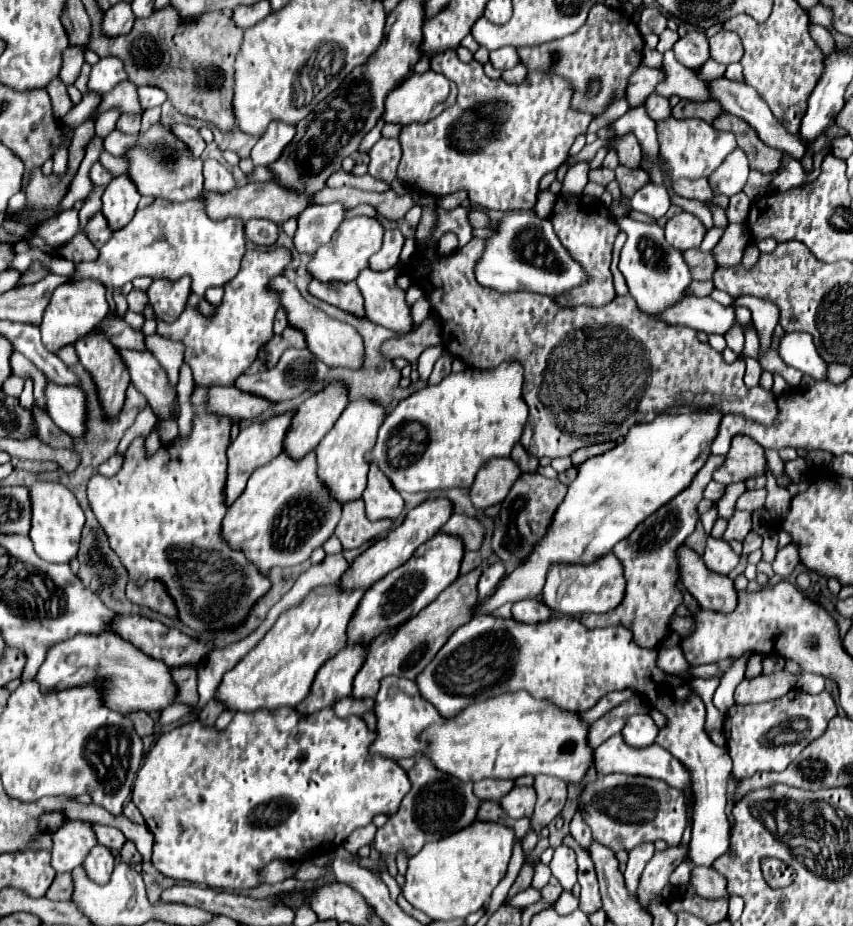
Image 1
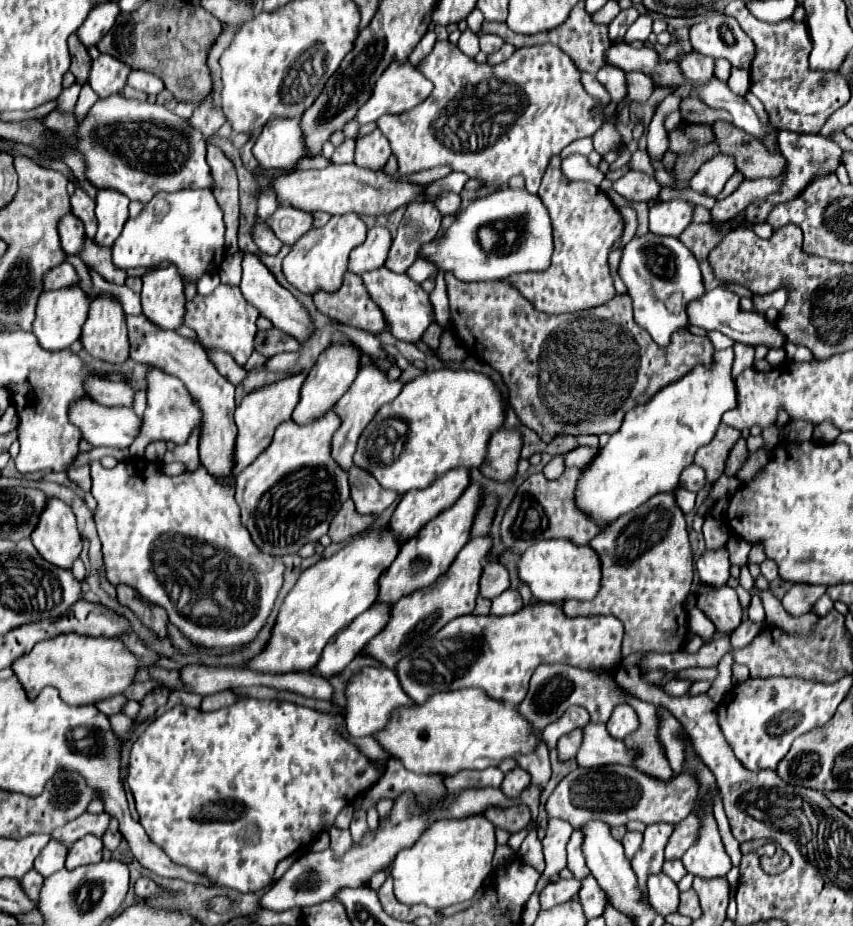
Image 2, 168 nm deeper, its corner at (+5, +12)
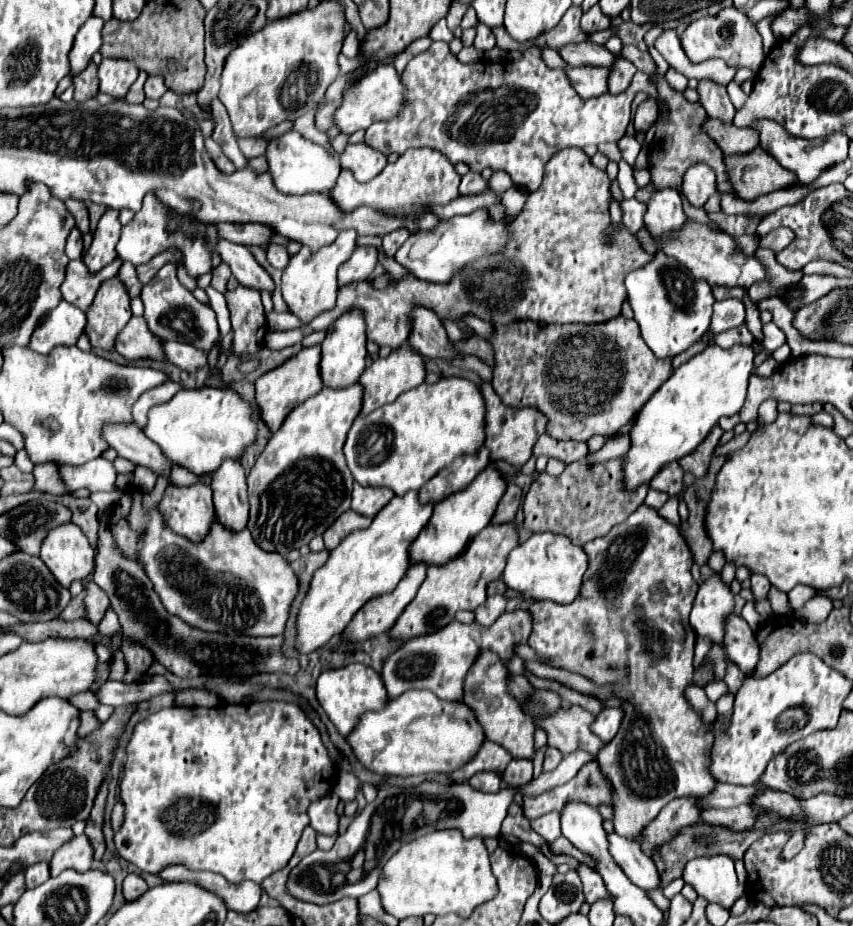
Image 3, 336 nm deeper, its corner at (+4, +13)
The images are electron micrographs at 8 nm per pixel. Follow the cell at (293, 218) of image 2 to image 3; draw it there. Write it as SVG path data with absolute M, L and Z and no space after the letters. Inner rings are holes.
M218 224L220 236L236 242L236 244L268 244L268 240L276 234L266 224Z

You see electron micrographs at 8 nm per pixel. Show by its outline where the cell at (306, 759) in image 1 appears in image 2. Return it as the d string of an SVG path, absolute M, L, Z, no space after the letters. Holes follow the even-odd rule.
M243 699L243 701L233 703L231 707L223 707L211 713L185 707L185 705L175 705L171 711L153 719L131 747L131 757L129 757L129 767L127 767L127 785L135 797L139 823L147 831L147 837L153 843L157 843L175 863L185 865L191 871L205 873L215 883L237 889L241 893L259 891L267 887L271 883L271 877L279 861L293 855L295 851L309 847L311 841L317 837L317 833L323 831L325 823L333 823L335 815L343 807L347 807L359 793L367 791L379 777L379 771L371 765L371 761L363 757L357 751L357 747L353 747L351 743L347 743L335 733L335 727L341 721L343 717L333 717L315 709L299 707L289 701L277 701L277 699Z

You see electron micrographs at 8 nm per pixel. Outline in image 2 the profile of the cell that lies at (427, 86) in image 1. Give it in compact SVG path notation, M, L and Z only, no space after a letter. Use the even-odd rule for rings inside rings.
M395 61L393 65L389 65L389 69L385 69L385 73L377 79L375 87L373 87L373 93L369 97L369 101L357 111L357 117L355 121L365 125L365 123L371 123L371 121L377 121L381 115L389 113L389 115L399 115L399 113L405 113L409 109L413 109L415 105L419 105L433 89L433 83L427 81L409 61L407 63L399 63Z

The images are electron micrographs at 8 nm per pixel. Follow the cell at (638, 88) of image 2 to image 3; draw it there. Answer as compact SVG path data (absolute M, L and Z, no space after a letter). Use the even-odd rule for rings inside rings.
M618 58L618 64L610 70L610 80L608 80L608 92L610 94L620 94L626 92L626 88L632 82L632 76L636 74L636 66L628 62L626 58Z

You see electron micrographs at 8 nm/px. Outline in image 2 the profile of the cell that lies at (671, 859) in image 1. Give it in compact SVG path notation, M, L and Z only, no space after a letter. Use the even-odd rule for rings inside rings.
M689 815L687 819L683 819L679 825L675 825L675 831L665 847L665 857L671 859L677 855L677 859L683 857L683 853L695 845L697 841L697 829L701 827L701 819L697 815Z

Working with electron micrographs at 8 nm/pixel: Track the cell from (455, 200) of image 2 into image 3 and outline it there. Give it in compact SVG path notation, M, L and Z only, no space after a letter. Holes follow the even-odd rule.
M410 148L394 164L386 164L386 168L368 182L358 182L350 170L342 168L336 186L334 190L328 192L328 196L344 212L356 210L360 206L368 206L388 216L406 216L406 214L422 212L430 204L448 204L460 194L458 184L460 184L460 176L454 172L446 156L442 156L432 148Z

